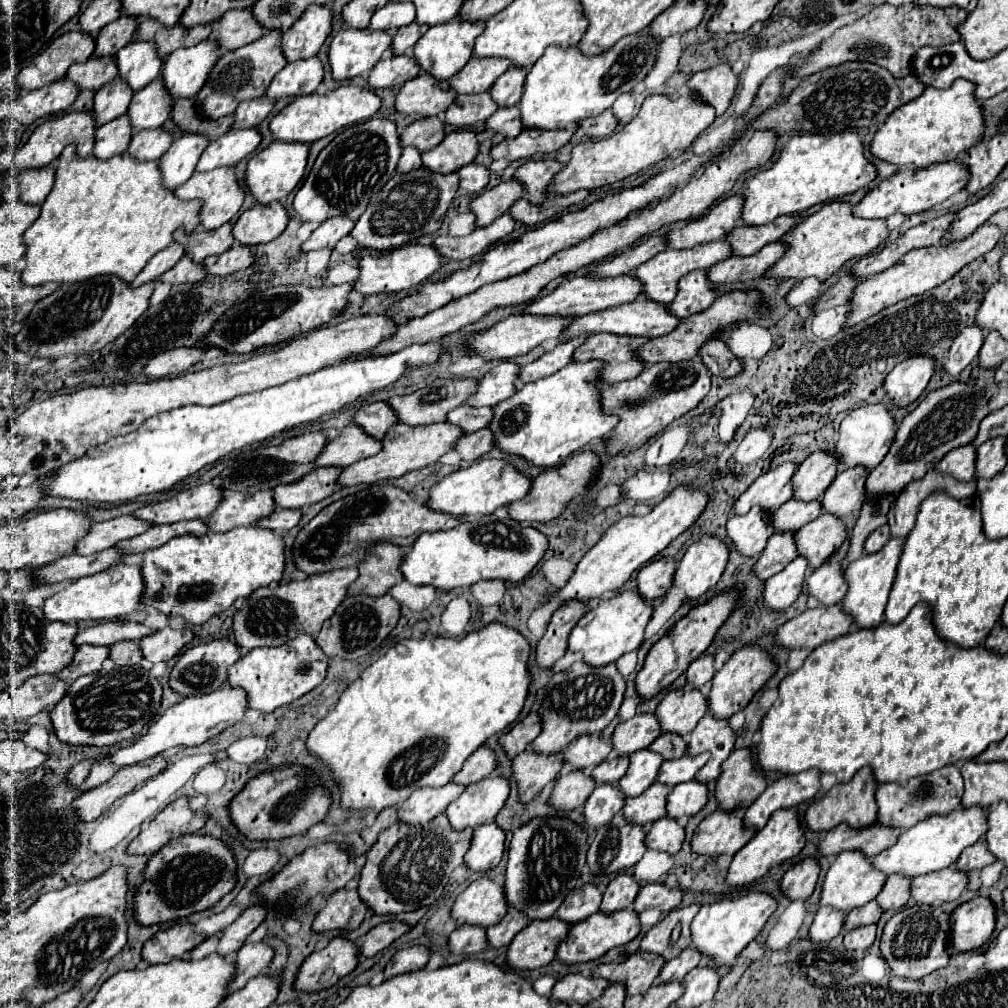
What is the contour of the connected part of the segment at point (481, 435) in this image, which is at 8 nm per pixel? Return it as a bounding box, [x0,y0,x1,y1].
[455,427,495,461]

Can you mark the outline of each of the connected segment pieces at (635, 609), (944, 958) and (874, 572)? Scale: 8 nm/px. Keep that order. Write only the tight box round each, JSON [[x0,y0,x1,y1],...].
[[569,593,653,665],[881,905,949,979],[841,539,903,629]]

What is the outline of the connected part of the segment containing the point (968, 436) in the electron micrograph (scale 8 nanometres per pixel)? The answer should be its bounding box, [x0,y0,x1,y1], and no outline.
[865,381,989,501]

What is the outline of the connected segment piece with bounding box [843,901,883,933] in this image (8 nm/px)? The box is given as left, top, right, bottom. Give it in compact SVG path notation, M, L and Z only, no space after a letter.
M869 901L867 905L849 911L847 917L845 917L845 923L843 923L843 933L847 933L847 929L857 929L859 925L877 923L879 917L881 917L881 913L883 911L881 911L881 907L875 901Z

